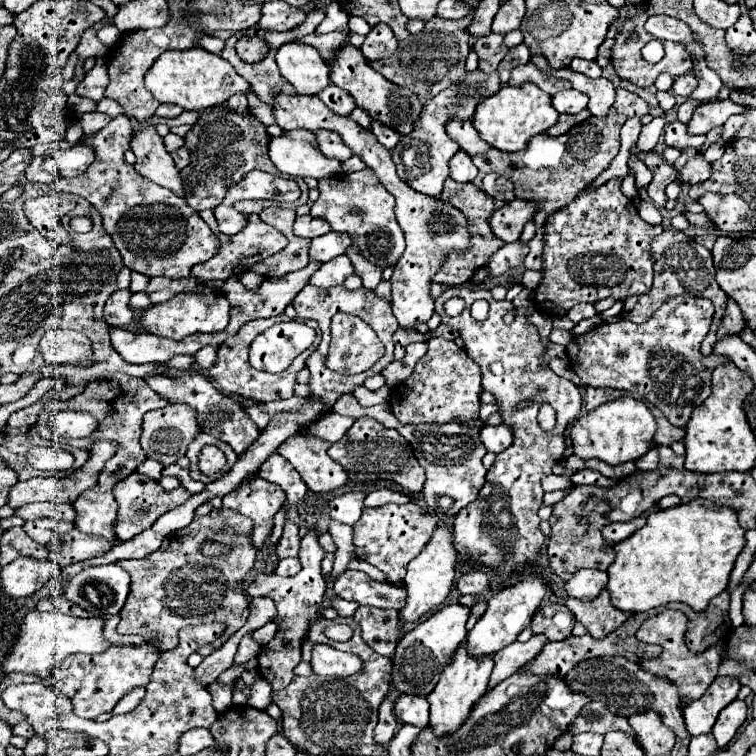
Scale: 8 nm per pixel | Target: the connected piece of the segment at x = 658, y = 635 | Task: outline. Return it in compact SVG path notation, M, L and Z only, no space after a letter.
M663 610L657 616L647 618L645 624L641 624L641 628L637 630L637 638L641 642L661 644L661 648L663 648L661 656L641 662L641 668L649 670L649 674L655 674L659 678L667 678L669 682L673 682L677 686L681 702L701 698L705 694L705 690L709 688L709 684L715 680L717 668L721 664L719 652L725 646L725 642L721 640L717 646L711 646L709 650L705 650L705 654L689 654L689 650L685 650L685 614L681 614L677 610Z

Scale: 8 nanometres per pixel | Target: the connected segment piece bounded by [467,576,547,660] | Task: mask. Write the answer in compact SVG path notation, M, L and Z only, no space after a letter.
M529 576L529 578L521 580L521 582L517 582L515 586L503 588L499 594L495 594L489 600L487 612L479 618L479 622L475 624L475 628L467 636L467 652L473 658L479 660L483 656L497 654L501 648L505 648L511 642L515 642L515 638L519 636L519 632L529 626L529 622L531 622L533 614L537 612L541 600L545 596L545 592L547 592L545 582L539 576Z

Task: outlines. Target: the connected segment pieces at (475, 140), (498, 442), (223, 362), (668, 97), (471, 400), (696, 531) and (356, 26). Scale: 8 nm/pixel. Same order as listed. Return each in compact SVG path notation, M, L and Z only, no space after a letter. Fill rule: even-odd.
M457 120L449 122L447 134L449 134L455 142L459 142L461 150L465 150L465 152L471 154L471 156L475 156L475 154L485 154L485 152L491 148L487 142L481 140L481 136L477 134L477 130L471 126L471 120L469 120L469 122L457 122Z
M499 424L499 426L485 426L481 430L481 442L485 444L485 448L489 452L503 452L505 448L509 448L513 444L513 430L507 424Z
M273 316L273 318L267 318L267 320L253 320L249 324L245 324L239 334L231 336L225 344L219 346L219 360L215 364L215 368L209 368L207 370L207 376L219 386L221 392L225 394L239 394L243 398L251 398L255 402L271 402L271 400L283 400L283 398L291 398L293 396L293 386L295 386L295 376L297 372L303 368L303 362L313 354L313 348L307 350L307 354L303 356L297 356L295 362L281 374L265 374L261 370L255 370L251 368L249 364L249 346L253 342L253 338L257 334L261 334L261 330L265 330L271 322L277 322L279 318Z
M671 90L668 91L657 91L656 98L659 106L665 112L672 109L676 104L676 99Z
M431 338L427 354L417 362L413 374L391 390L391 412L401 424L449 424L479 418L481 368L453 340Z
M693 500L675 508L659 510L647 516L647 524L627 540L615 544L615 562L609 566L609 584L613 606L625 612L645 612L669 602L683 602L695 612L703 612L709 600L721 594L729 584L729 574L739 552L745 546L745 530L737 522L737 514L729 506L711 500Z
M351 16L351 18L349 18L349 30L355 32L355 34L363 34L363 36L367 36L369 30L371 30L371 26L367 24L365 18L361 18L361 16Z

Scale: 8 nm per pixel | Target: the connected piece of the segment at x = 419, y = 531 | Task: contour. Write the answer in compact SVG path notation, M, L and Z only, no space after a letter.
M415 502L403 506L385 504L381 508L363 508L361 518L353 524L355 556L379 568L389 580L403 580L407 564L425 548L435 528L437 516L425 512Z

